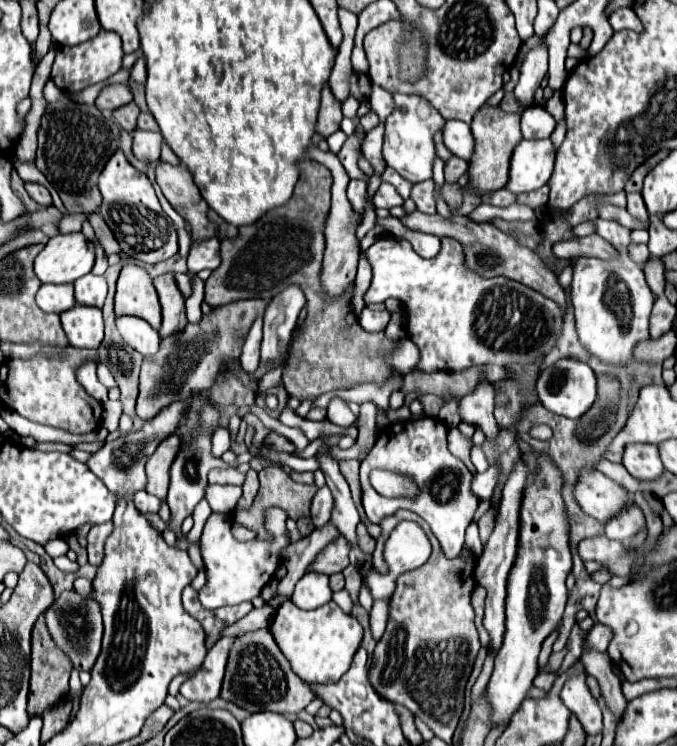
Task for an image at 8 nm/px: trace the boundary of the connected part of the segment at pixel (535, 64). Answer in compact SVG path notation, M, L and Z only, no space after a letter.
M542 39L542 45L538 49L532 49L520 67L520 79L518 85L514 87L514 99L518 101L520 107L534 105L534 93L540 87L546 71L548 71L548 53Z

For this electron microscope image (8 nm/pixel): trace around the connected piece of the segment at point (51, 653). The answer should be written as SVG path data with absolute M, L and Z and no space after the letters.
M44 615L36 621L32 631L32 677L30 677L30 693L28 693L28 715L42 717L46 709L56 707L62 697L68 691L68 679L70 679L72 665L60 651L56 651L56 645L52 643L52 637L48 635L48 629L44 625Z

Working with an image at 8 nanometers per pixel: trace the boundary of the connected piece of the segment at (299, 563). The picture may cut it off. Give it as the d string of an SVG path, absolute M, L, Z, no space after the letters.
M320 527L314 529L306 539L300 539L298 543L290 543L288 547L281 552L281 560L288 569L286 579L280 581L278 585L278 593L276 595L290 595L296 581L306 573L308 563L316 557L316 551L320 551L320 547L324 547L324 543L328 543L328 539L336 539L336 527Z

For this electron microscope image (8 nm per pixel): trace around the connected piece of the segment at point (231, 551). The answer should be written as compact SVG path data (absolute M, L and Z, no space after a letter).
M214 515L206 521L202 531L202 559L208 575L208 583L198 593L204 609L218 609L224 605L238 605L242 601L252 601L260 595L262 587L270 581L278 567L278 553L288 545L284 537L274 537L272 541L236 541L230 531L228 515Z

